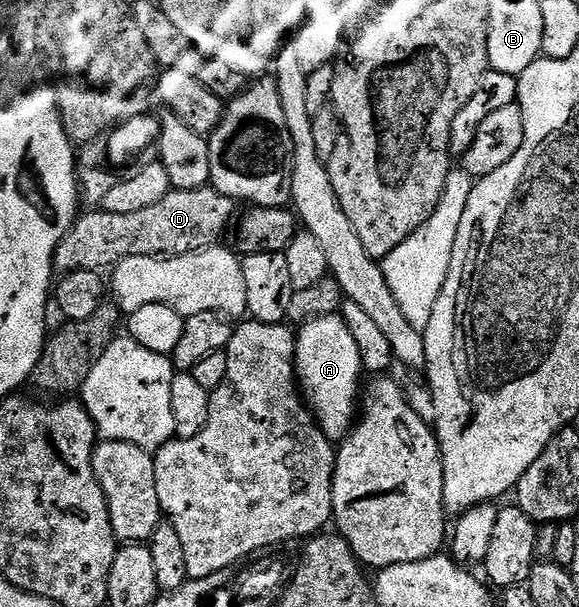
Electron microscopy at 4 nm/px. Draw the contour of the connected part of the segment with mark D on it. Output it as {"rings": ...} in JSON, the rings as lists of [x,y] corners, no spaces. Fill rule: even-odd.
{"rings":[[[213,188],[201,190],[176,190],[172,189],[170,194],[153,208],[145,208],[141,212],[132,214],[99,214],[84,213],[76,221],[75,225],[67,231],[67,235],[61,240],[61,244],[55,250],[55,260],[53,263],[56,271],[60,270],[60,275],[75,274],[79,270],[93,270],[103,272],[103,269],[114,268],[121,260],[141,256],[142,258],[153,258],[156,256],[180,256],[183,254],[200,254],[203,250],[213,250],[220,245],[223,233],[232,225],[231,222],[232,199],[226,198],[223,194],[218,194]]]}

